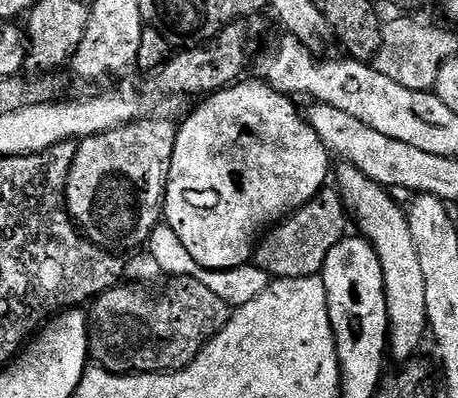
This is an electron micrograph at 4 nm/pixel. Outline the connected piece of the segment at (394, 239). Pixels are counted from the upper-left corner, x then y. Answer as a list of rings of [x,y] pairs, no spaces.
[[[350,165],[340,166],[339,184],[337,190],[343,197],[343,205],[347,208],[350,218],[360,227],[362,238],[374,247],[377,257],[381,261],[381,273],[385,277],[385,297],[387,298],[387,316],[391,322],[389,328],[389,355],[393,360],[406,361],[416,358],[419,346],[429,335],[427,313],[425,311],[425,276],[421,270],[421,261],[417,258],[417,245],[413,245],[413,233],[409,233],[407,212],[398,203],[395,203],[390,190],[374,183],[365,173]]]

